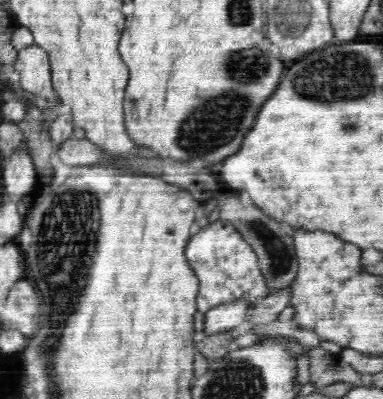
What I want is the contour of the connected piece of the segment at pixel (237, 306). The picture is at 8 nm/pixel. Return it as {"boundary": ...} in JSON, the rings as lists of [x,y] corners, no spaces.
{"boundary":[[[235,300],[233,303],[226,303],[211,308],[205,313],[205,327],[203,332],[206,336],[214,335],[233,328],[239,328],[243,322],[247,310],[251,308],[248,300]]]}

